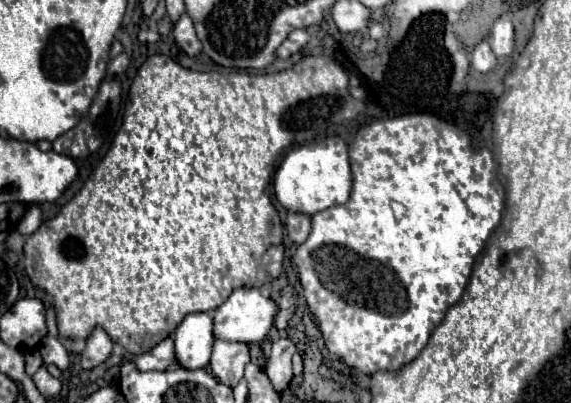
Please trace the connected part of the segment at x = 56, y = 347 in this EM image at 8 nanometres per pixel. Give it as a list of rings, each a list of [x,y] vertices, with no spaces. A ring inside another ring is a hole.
[[[47,334],[39,348],[45,363],[55,363],[62,372],[70,369],[69,355],[58,338]]]

